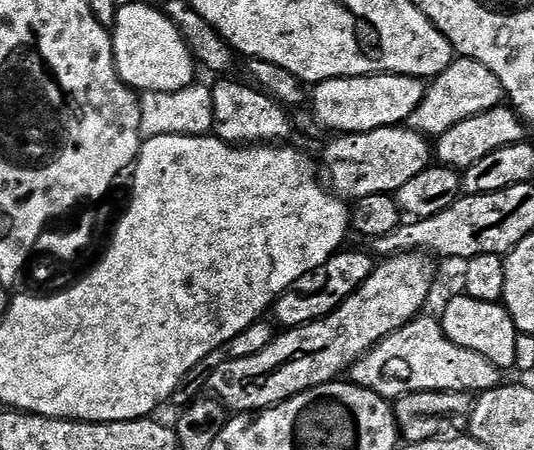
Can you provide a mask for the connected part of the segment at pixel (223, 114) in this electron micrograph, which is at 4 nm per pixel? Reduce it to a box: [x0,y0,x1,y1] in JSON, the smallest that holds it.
[212,79,292,147]

